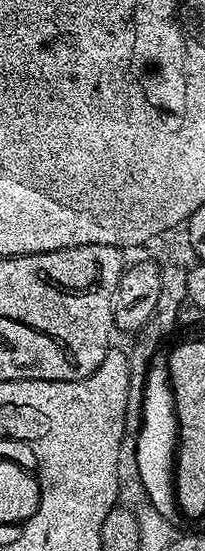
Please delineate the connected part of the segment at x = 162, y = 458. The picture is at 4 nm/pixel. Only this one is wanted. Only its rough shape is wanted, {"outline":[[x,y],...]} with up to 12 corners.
{"outline":[[170,358],[146,371],[136,463],[146,498],[177,522],[178,416]]}

